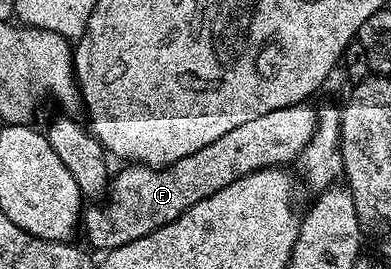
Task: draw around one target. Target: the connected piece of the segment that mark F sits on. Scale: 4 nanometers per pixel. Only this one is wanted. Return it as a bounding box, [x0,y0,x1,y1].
[83,102,317,253]

